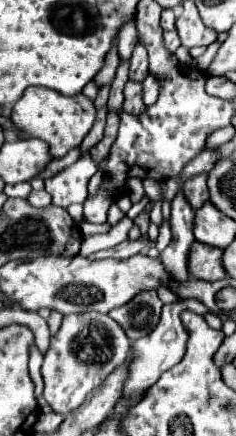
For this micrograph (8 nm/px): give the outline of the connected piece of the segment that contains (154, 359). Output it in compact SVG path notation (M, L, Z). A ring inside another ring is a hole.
M184 299L180 303L164 305L162 319L156 325L156 329L148 337L142 337L142 339L138 339L138 341L132 343L132 353L136 353L136 361L132 361L132 369L128 369L128 385L124 385L124 397L120 397L120 401L116 401L116 409L112 409L110 417L118 417L128 407L138 405L144 399L146 391L160 379L160 375L164 371L168 371L170 367L174 367L182 359L182 355L186 351L188 333L186 333L186 329L180 323L180 313L186 311L186 309L192 311L192 313L198 313L198 315L208 313L208 309L200 301L196 301L196 299Z

